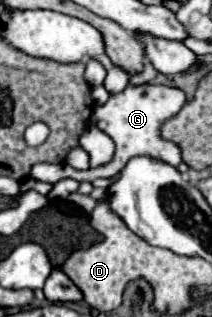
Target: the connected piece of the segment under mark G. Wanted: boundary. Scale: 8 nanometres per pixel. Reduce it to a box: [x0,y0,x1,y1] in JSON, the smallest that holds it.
[88,84,186,180]

